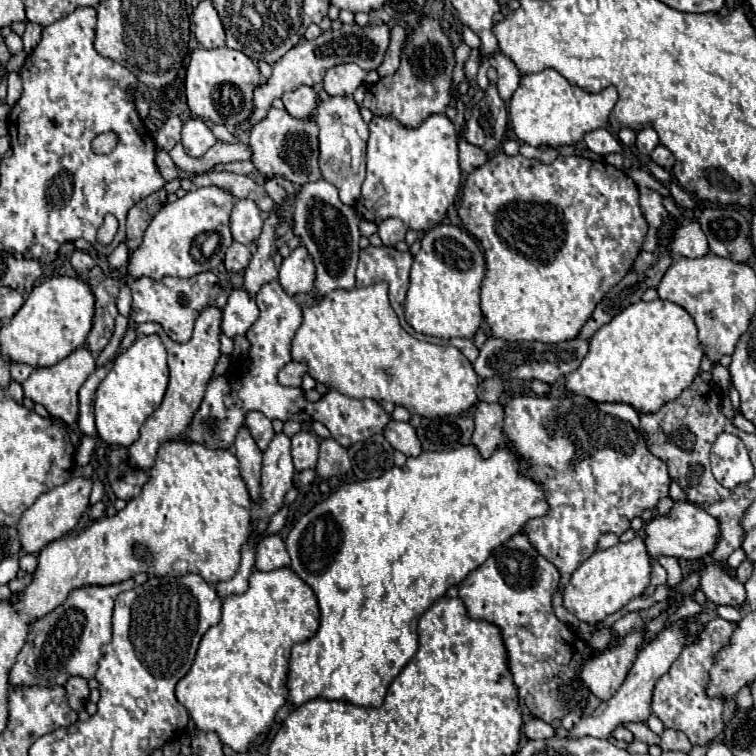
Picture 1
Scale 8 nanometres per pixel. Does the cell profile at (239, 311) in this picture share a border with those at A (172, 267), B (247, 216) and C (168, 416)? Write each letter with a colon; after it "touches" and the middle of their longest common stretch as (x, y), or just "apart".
A: apart
B: apart
C: touches (221, 320)

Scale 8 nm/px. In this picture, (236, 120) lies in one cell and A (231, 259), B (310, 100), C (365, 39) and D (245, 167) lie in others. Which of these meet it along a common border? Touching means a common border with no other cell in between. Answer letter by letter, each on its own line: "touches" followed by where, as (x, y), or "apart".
A: apart
B: apart
C: touches (253, 100)
D: apart

